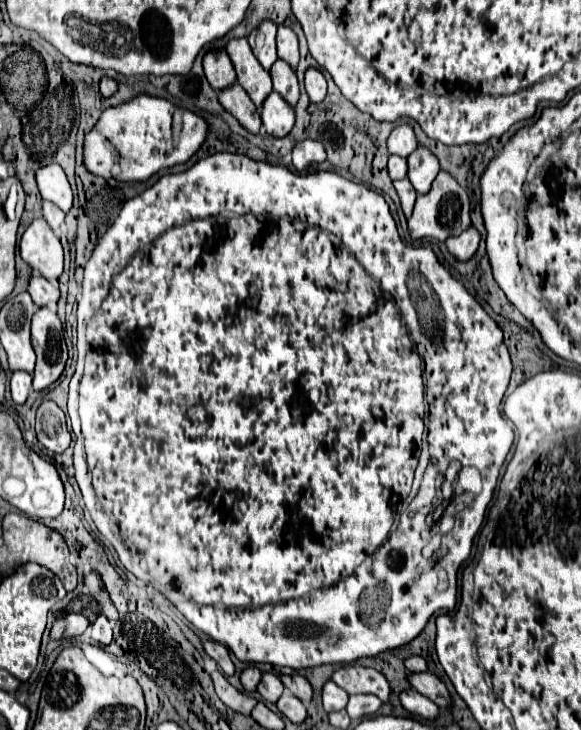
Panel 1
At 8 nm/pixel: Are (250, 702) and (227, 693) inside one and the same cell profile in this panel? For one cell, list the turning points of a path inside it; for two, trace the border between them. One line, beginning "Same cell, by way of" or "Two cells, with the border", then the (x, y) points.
Same cell, by way of (239, 698)

